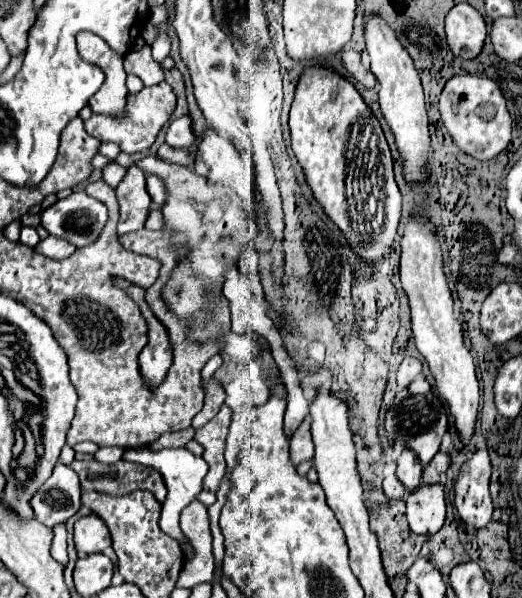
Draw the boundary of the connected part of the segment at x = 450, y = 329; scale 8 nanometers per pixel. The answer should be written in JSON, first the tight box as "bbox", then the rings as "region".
{"bbox":[400,220,480,444],"region":[[[420,220],[406,222],[404,238],[402,238],[400,280],[410,300],[412,332],[414,332],[416,348],[426,358],[430,372],[436,380],[438,396],[448,404],[448,410],[454,416],[458,436],[466,444],[474,436],[480,390],[478,390],[478,380],[474,372],[474,360],[464,346],[462,324],[452,310],[454,302],[444,276],[442,250],[434,238],[432,226],[426,222],[420,222]]]}

